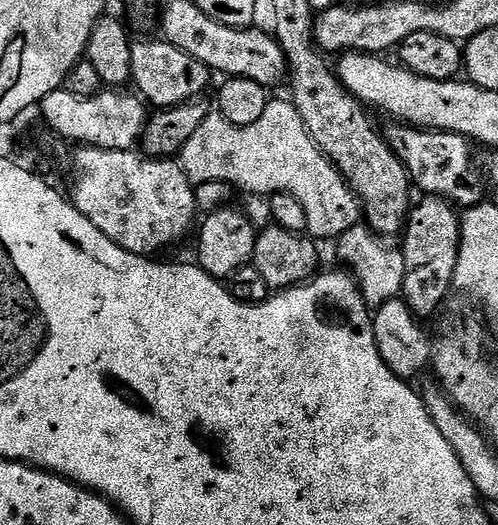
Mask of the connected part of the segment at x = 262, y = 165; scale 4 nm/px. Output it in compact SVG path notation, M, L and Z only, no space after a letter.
M269 100L266 111L262 111L262 119L249 125L235 125L230 123L220 112L213 111L207 119L190 135L186 147L180 152L178 158L180 166L186 171L193 186L202 183L226 183L233 190L245 189L248 193L289 193L302 203L306 211L307 232L317 242L323 243L331 239L337 239L346 231L362 221L362 202L356 196L354 190L344 180L343 174L325 157L324 153L315 145L306 124L298 115L291 100Z

